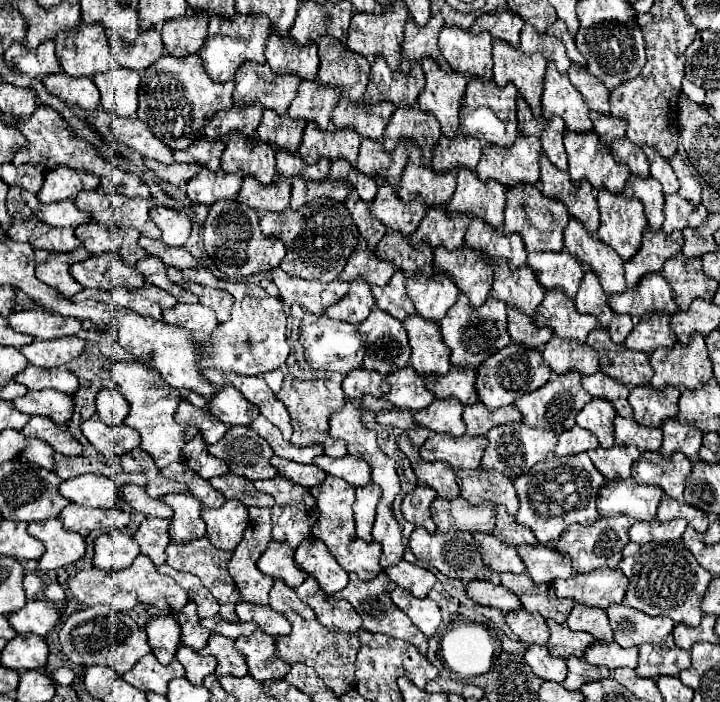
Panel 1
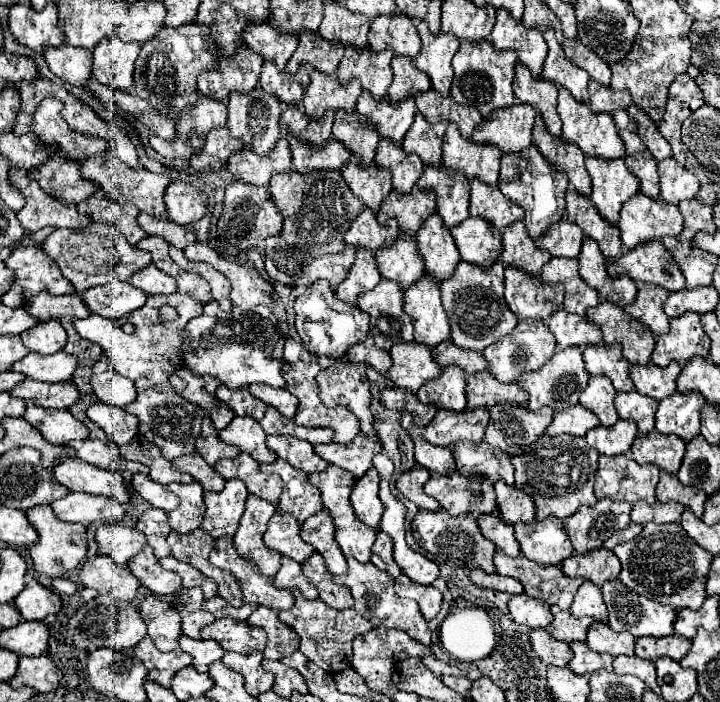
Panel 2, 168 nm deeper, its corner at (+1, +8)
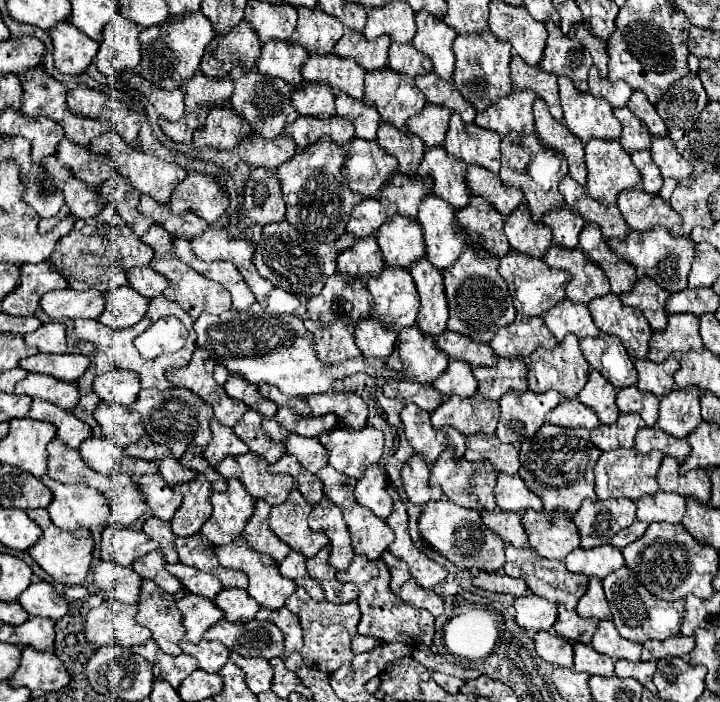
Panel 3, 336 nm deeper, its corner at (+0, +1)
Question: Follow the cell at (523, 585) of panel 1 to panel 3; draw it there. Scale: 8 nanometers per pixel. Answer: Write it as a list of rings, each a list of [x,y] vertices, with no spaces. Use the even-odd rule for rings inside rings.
[[[506,546],[504,548],[506,554],[506,564],[504,564],[504,572],[512,578],[524,578],[528,588],[532,590],[532,594],[542,596],[554,604],[562,604],[568,610],[576,608],[578,598],[584,594],[584,590],[588,588],[588,578],[584,574],[572,574],[566,570],[564,562],[544,562],[540,558],[536,558],[536,554],[532,554],[532,550],[528,548],[514,548],[514,546]]]

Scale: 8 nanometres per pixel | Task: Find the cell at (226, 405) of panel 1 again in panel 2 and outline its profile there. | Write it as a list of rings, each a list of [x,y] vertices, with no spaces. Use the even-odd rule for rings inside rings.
[[[247,387],[245,389],[239,389],[239,391],[233,391],[231,399],[227,401],[227,405],[237,413],[237,415],[251,415],[253,419],[261,421],[263,415],[265,415],[265,409],[267,405],[263,401],[259,401],[257,397],[253,397]]]

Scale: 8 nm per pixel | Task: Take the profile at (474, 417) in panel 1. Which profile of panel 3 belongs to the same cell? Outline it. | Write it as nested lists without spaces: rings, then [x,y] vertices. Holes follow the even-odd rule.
[[[516,358],[496,362],[490,368],[476,368],[474,378],[478,382],[478,394],[490,400],[500,400],[510,390],[522,394],[528,390],[526,370],[528,364]]]

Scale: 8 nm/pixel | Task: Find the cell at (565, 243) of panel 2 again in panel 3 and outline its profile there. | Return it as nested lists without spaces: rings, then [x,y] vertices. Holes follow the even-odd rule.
[[[562,206],[560,210],[548,214],[548,218],[544,218],[544,224],[552,230],[554,244],[574,250],[578,246],[578,236],[586,222],[582,218],[576,218],[576,214],[568,210],[568,206]]]

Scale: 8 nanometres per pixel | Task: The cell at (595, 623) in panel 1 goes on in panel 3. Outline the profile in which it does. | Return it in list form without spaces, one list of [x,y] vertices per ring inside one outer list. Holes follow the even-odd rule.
[[[590,578],[588,590],[586,590],[586,594],[578,600],[576,612],[578,612],[582,618],[610,620],[610,608],[608,608],[608,602],[606,602],[606,598],[604,598],[602,580]]]

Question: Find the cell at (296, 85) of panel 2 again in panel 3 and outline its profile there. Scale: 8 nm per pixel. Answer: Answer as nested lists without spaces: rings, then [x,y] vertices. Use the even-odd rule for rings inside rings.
[[[268,42],[268,46],[262,46],[256,68],[264,76],[284,78],[292,90],[298,90],[302,84],[302,66],[306,60],[308,52],[302,46],[290,42]]]

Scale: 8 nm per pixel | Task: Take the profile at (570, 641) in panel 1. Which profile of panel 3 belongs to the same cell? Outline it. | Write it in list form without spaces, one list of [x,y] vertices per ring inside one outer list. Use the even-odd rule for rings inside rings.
[[[558,606],[558,620],[554,624],[554,632],[572,644],[576,644],[576,642],[590,644],[596,624],[598,624],[598,620],[594,620],[594,618],[590,618],[590,620],[580,618],[576,612],[570,612],[564,606]]]

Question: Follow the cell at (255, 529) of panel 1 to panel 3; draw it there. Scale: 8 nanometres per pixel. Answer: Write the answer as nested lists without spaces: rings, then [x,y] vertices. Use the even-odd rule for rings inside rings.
[[[256,500],[252,518],[248,520],[242,536],[248,542],[248,546],[252,550],[256,550],[258,554],[270,556],[276,564],[284,560],[284,556],[290,552],[288,546],[284,546],[284,542],[280,542],[268,528],[268,510],[270,504],[266,504],[264,500]]]

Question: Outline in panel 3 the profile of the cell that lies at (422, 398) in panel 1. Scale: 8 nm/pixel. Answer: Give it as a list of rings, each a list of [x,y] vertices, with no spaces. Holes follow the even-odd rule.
[[[418,326],[398,334],[392,358],[388,360],[404,378],[418,384],[434,382],[448,368],[448,356],[440,354],[434,346],[434,338],[422,336]]]

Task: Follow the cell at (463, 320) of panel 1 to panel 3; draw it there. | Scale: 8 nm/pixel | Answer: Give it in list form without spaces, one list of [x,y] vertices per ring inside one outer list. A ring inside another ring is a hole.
[[[464,248],[464,254],[442,272],[444,276],[444,292],[448,296],[450,318],[448,330],[468,336],[476,342],[490,342],[498,328],[510,326],[516,318],[516,310],[512,298],[508,294],[508,286],[504,278],[498,274],[498,260],[488,258],[484,252],[474,254],[470,248]]]

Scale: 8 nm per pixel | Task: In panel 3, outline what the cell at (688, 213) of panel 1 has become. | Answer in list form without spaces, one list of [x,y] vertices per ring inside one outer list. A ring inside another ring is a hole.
[[[654,138],[650,152],[660,168],[662,178],[674,178],[676,182],[692,178],[692,164],[676,152],[670,138]]]

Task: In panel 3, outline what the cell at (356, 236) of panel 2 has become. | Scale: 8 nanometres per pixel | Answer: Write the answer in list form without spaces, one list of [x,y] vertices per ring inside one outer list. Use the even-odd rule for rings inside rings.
[[[362,200],[360,206],[354,206],[350,214],[350,222],[346,226],[346,232],[354,234],[356,238],[374,236],[378,228],[388,222],[396,214],[396,206],[384,206],[380,200]]]

